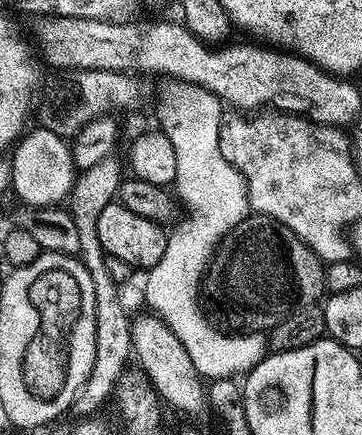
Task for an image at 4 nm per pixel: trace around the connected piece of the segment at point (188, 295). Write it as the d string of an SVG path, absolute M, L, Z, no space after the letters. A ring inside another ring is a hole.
M168 81L168 82L165 82L165 83L168 83L168 84L166 84L165 87L161 89L161 91L160 91L160 104L158 104L157 107L156 107L157 113L160 114L160 123L158 123L158 127L159 127L159 130L164 132L164 135L166 137L170 137L170 145L174 145L174 157L178 157L178 169L176 170L176 182L174 184L174 191L175 190L177 191L177 192L175 191L175 194L178 196L178 199L179 199L178 194L180 194L180 199L181 199L182 202L184 202L185 219L182 220L181 223L178 224L176 228L174 228L174 229L171 228L171 230L168 231L168 244L166 245L166 253L162 253L162 261L158 261L158 265L154 265L153 267L147 268L146 275L148 275L148 280L146 280L145 283L144 283L144 299L145 299L146 302L148 302L147 310L149 312L152 312L152 313L155 313L155 314L159 315L160 318L164 320L164 324L166 326L168 326L168 328L171 329L171 331L173 333L176 334L176 336L178 337L178 341L182 341L182 345L186 349L186 353L190 353L190 361L194 361L194 369L198 369L198 373L202 377L211 377L212 379L230 379L230 378L233 378L233 377L244 377L244 376L247 376L249 371L253 371L253 369L255 369L256 366L258 366L261 363L261 361L264 360L264 356L265 356L266 352L269 350L267 338L265 338L265 336L263 334L261 334L261 332L259 332L259 331L249 331L247 333L227 333L228 335L223 335L223 333L220 332L219 329L216 328L214 324L208 323L207 317L204 316L203 309L200 308L200 299L201 299L201 295L202 295L202 280L203 280L203 278L204 278L204 276L207 272L209 263L211 263L211 261L212 261L213 255L215 255L215 253L216 253L216 248L221 246L221 244L223 244L223 242L224 242L224 238L226 238L226 236L228 236L231 233L231 231L233 231L234 228L236 228L236 226L238 226L238 224L240 224L240 222L242 222L242 220L250 214L250 208L249 208L249 205L248 205L248 186L246 185L246 181L242 177L242 173L238 169L234 169L234 165L230 165L230 161L226 161L226 157L222 157L222 149L220 148L220 145L221 145L220 132L222 130L222 119L221 119L221 123L220 123L220 107L222 108L221 100L217 99L216 96L213 95L211 91L206 90L206 88L204 88L204 87L199 87L198 85L196 85L194 83L186 83L186 82L183 82L183 81Z

